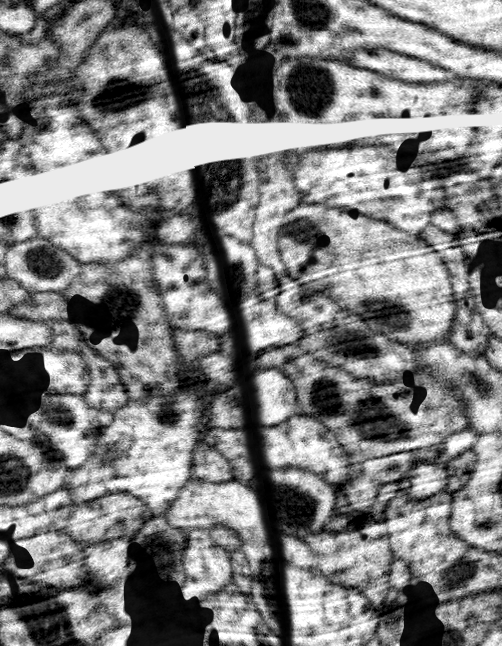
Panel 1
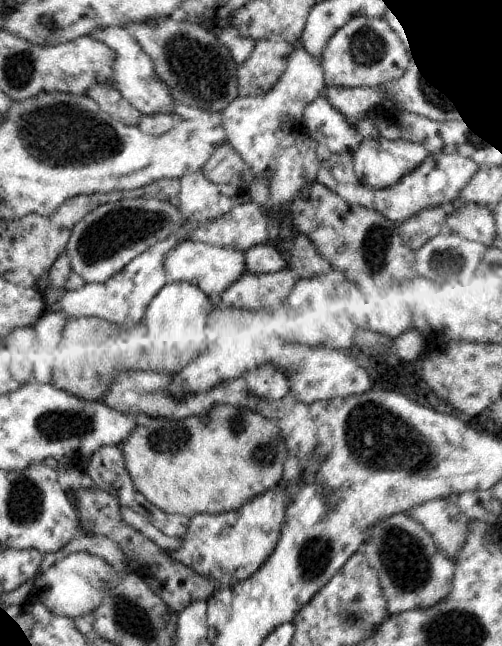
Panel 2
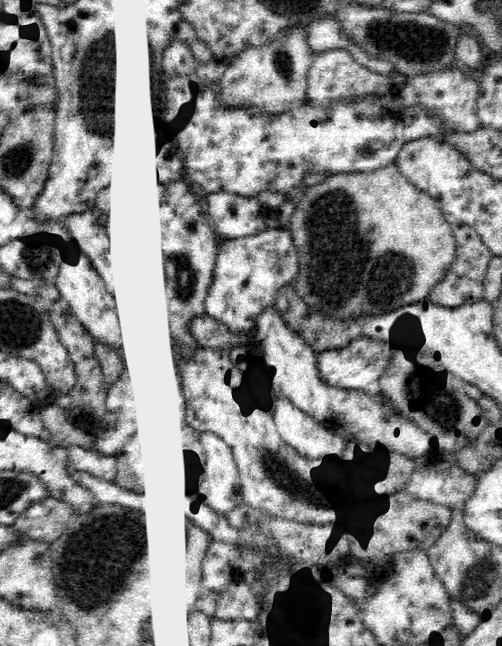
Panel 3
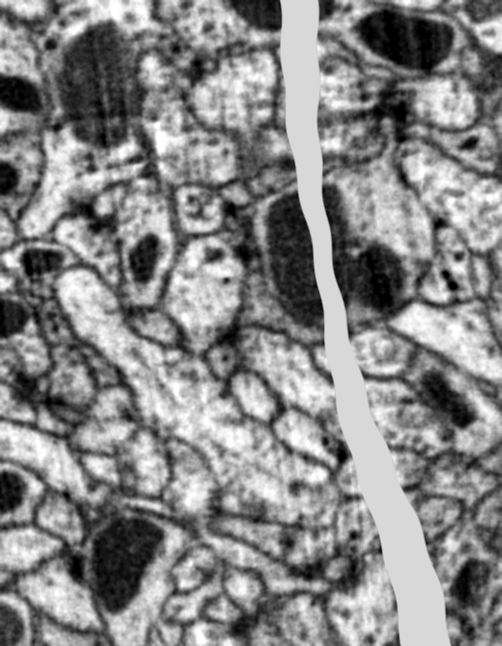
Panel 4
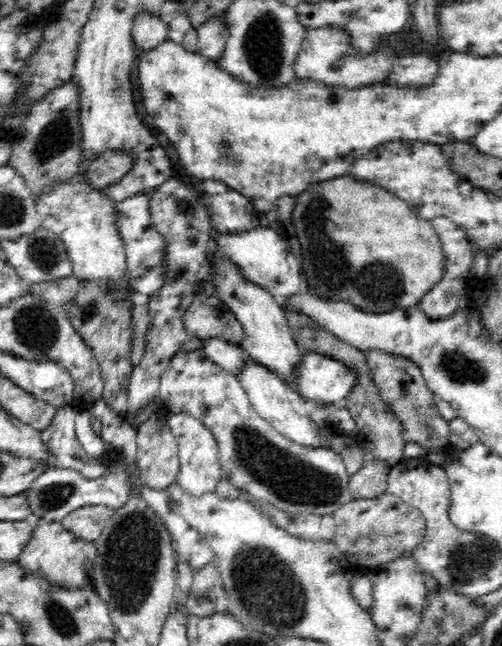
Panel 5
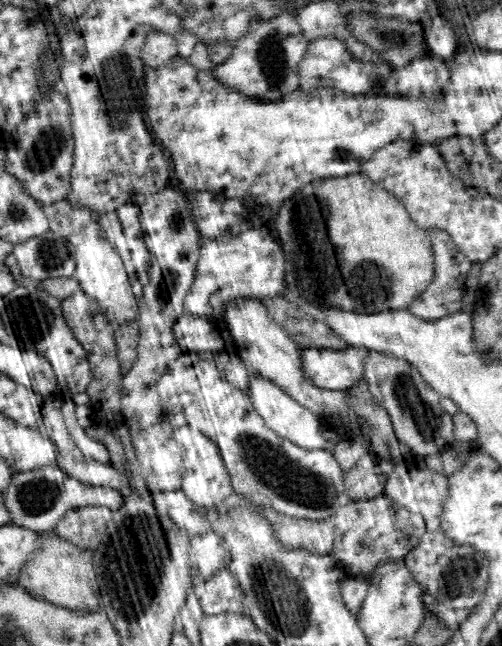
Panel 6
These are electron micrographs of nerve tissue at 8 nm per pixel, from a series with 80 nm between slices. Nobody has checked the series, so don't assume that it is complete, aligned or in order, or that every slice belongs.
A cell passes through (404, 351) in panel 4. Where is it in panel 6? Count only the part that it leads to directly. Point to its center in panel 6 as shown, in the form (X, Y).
(342, 370)

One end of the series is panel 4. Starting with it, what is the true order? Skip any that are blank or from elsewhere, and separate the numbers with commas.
4, 3, 6, 5, 2, 1

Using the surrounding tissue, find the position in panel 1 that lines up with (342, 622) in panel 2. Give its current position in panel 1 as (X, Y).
(315, 17)

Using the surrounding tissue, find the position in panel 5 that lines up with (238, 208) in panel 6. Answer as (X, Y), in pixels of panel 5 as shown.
(246, 200)

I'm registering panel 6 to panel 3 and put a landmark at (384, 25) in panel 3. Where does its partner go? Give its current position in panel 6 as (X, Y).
(366, 23)

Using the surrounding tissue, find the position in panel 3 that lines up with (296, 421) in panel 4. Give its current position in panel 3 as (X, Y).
(302, 428)

